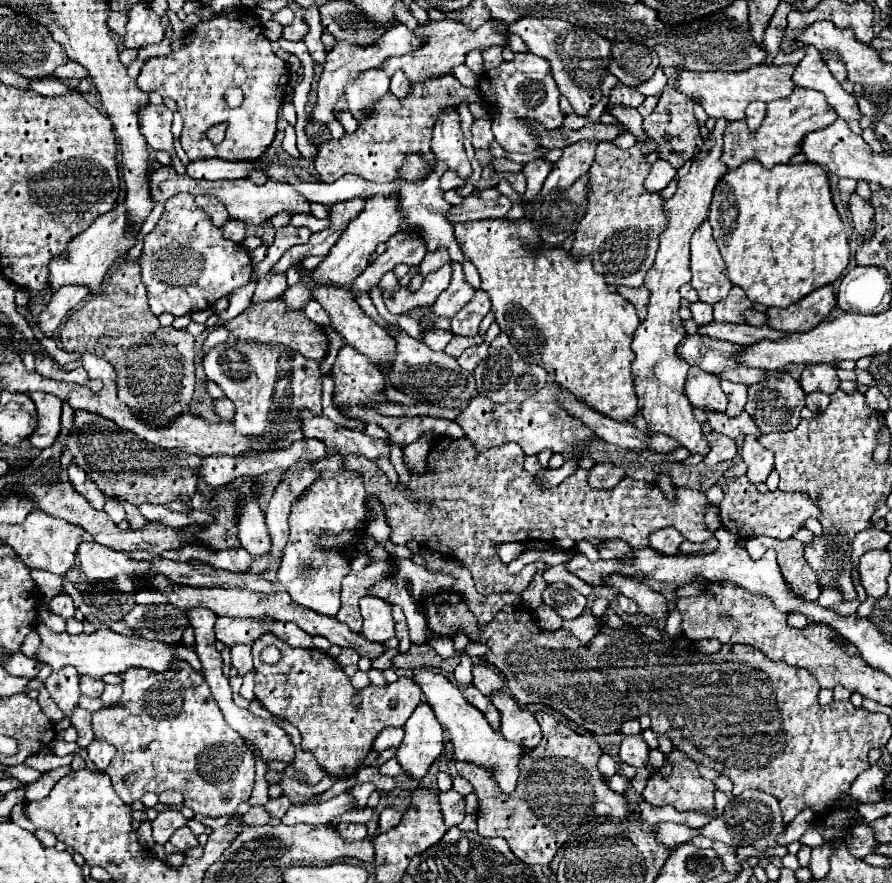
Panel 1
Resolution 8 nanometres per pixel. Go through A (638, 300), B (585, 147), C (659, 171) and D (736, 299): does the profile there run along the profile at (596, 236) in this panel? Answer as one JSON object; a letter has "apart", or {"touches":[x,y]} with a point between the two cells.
{"A":{"touches":[630,286]},"B":{"touches":[593,158]},"C":{"touches":[644,181]},"D":"apart"}

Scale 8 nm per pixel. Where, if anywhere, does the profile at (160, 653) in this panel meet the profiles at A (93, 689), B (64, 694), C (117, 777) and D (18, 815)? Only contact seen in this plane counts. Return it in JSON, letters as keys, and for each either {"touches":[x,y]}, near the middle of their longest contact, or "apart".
{"A":{"touches":[91,676]},"B":{"touches":[69,665]},"C":{"touches":[151,670]},"D":"apart"}

